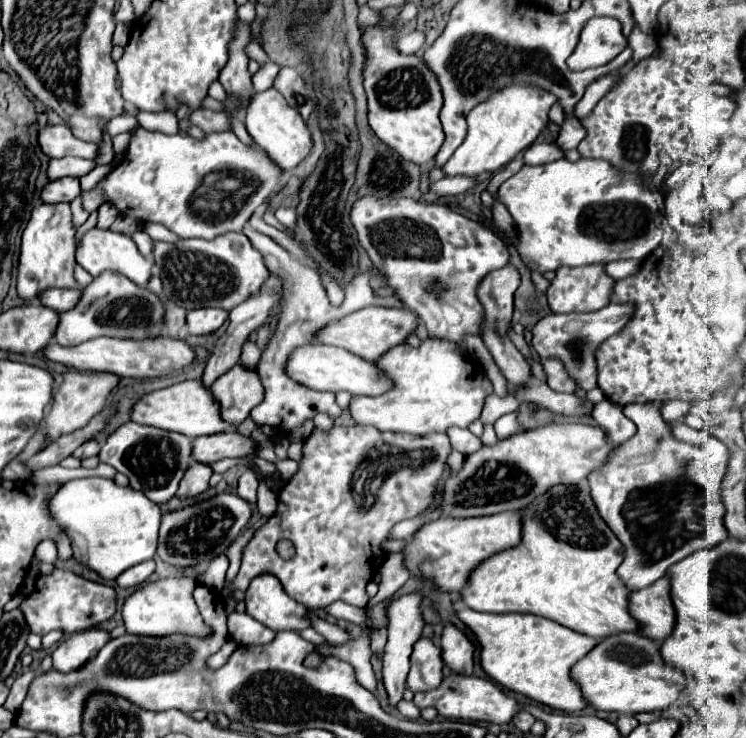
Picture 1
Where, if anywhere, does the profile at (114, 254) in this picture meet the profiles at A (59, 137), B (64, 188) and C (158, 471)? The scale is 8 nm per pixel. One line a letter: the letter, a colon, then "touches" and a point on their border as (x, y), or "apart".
A: apart
B: apart
C: apart

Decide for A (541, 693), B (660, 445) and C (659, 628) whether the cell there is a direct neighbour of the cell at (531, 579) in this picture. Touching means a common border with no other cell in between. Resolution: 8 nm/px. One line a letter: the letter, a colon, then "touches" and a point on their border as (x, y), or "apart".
A: touches (533, 614)
B: touches (613, 532)
C: touches (632, 613)

